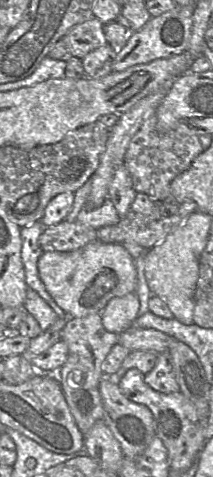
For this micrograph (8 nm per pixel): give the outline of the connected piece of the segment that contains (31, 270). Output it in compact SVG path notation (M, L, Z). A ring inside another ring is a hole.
M38 221L20 229L21 259L25 272L25 281L29 288L35 290L50 305L57 317L67 316L48 294L39 277L37 263L43 253L39 245L39 237L44 228L45 226Z

